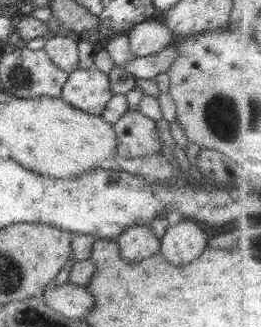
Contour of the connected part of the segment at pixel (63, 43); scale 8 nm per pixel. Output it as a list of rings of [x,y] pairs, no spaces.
[[[48,36],[47,42],[41,40],[40,46],[49,54],[53,63],[57,63],[59,69],[71,73],[79,67],[79,50],[77,50],[78,36],[60,37]]]

